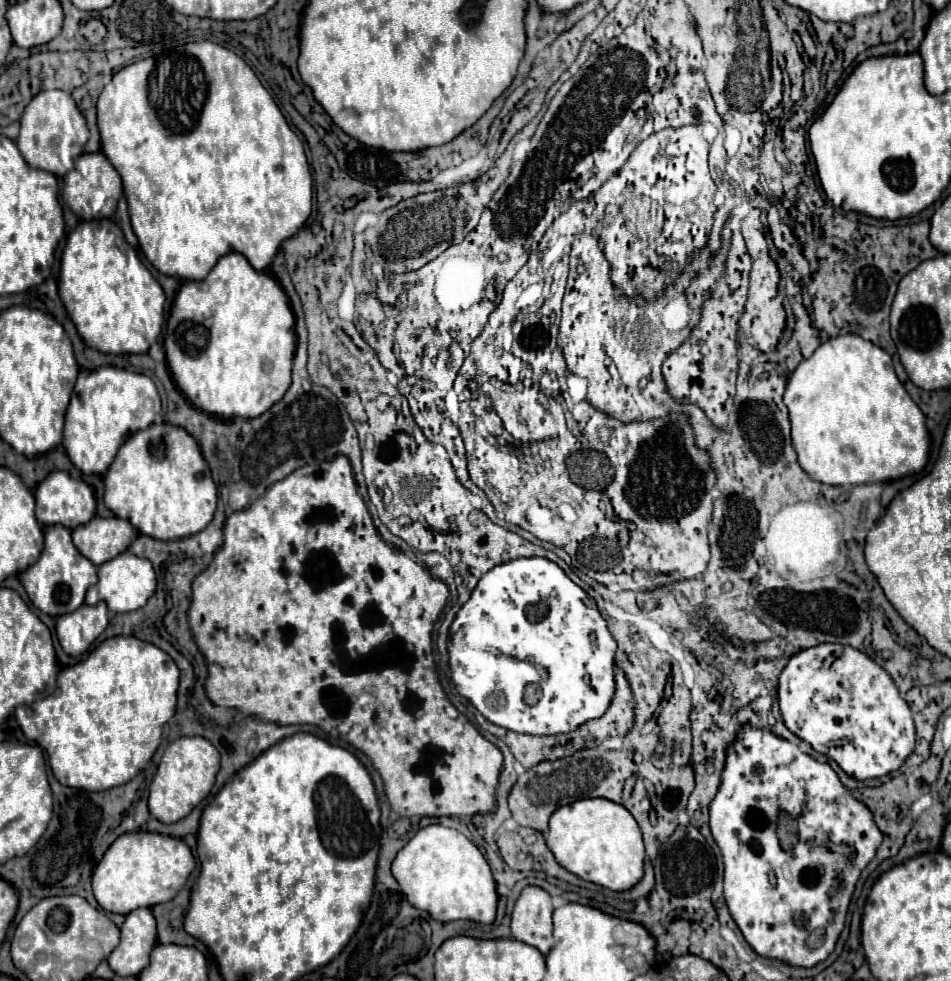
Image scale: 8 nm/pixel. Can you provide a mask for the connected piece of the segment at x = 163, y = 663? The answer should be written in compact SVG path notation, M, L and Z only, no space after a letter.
M115 636L103 640L79 664L63 668L55 692L33 704L17 706L15 718L23 734L47 752L53 776L61 784L101 792L129 782L151 760L161 744L163 726L175 714L177 688L179 668L169 654L135 636Z

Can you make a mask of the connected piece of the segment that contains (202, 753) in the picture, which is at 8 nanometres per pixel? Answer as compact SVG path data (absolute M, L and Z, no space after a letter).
M181 736L169 744L159 762L159 768L149 786L149 812L165 822L177 822L187 816L213 788L215 776L219 772L219 752L211 742L201 736Z

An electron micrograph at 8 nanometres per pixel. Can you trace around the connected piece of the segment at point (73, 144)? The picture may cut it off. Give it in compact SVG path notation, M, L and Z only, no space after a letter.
M41 90L33 96L33 100L25 106L21 116L21 132L17 138L17 146L31 168L47 170L55 176L65 176L73 160L83 154L83 146L89 140L89 128L83 112L71 98L71 92L65 90Z

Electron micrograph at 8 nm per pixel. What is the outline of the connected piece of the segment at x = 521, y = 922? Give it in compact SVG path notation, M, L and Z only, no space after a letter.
M525 886L519 894L511 914L511 934L515 940L535 946L547 954L553 942L553 902L547 890L539 886Z

